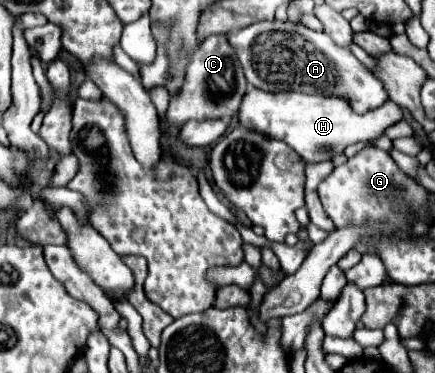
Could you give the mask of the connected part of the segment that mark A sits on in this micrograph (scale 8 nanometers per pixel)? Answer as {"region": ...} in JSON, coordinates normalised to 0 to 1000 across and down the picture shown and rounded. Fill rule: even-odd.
{"region":[[[591,56],[563,78],[522,88],[522,110],[545,137],[545,153],[563,185],[568,217],[605,244],[692,244],[692,249],[738,249],[738,255],[784,255],[807,271],[816,303],[844,303],[890,271],[890,249],[871,212],[793,126],[761,110],[756,94],[720,83],[701,67],[669,56]]]}

